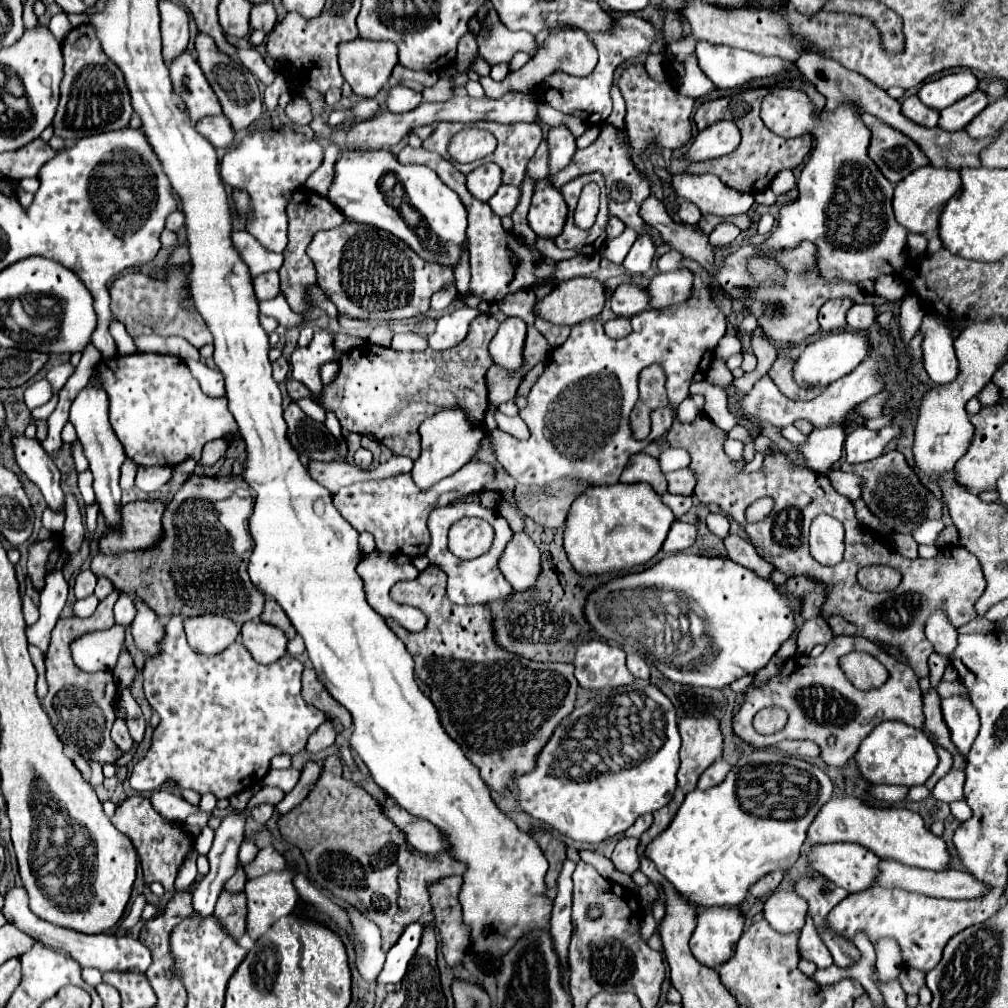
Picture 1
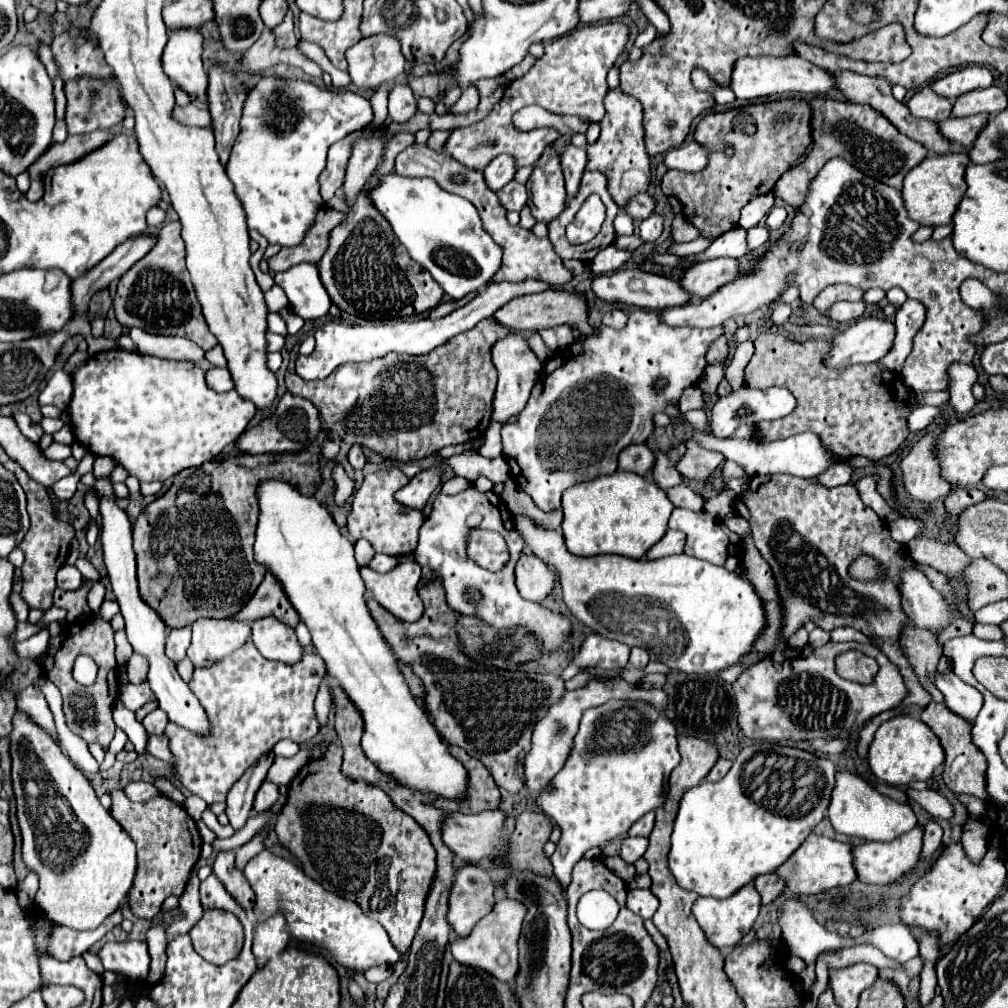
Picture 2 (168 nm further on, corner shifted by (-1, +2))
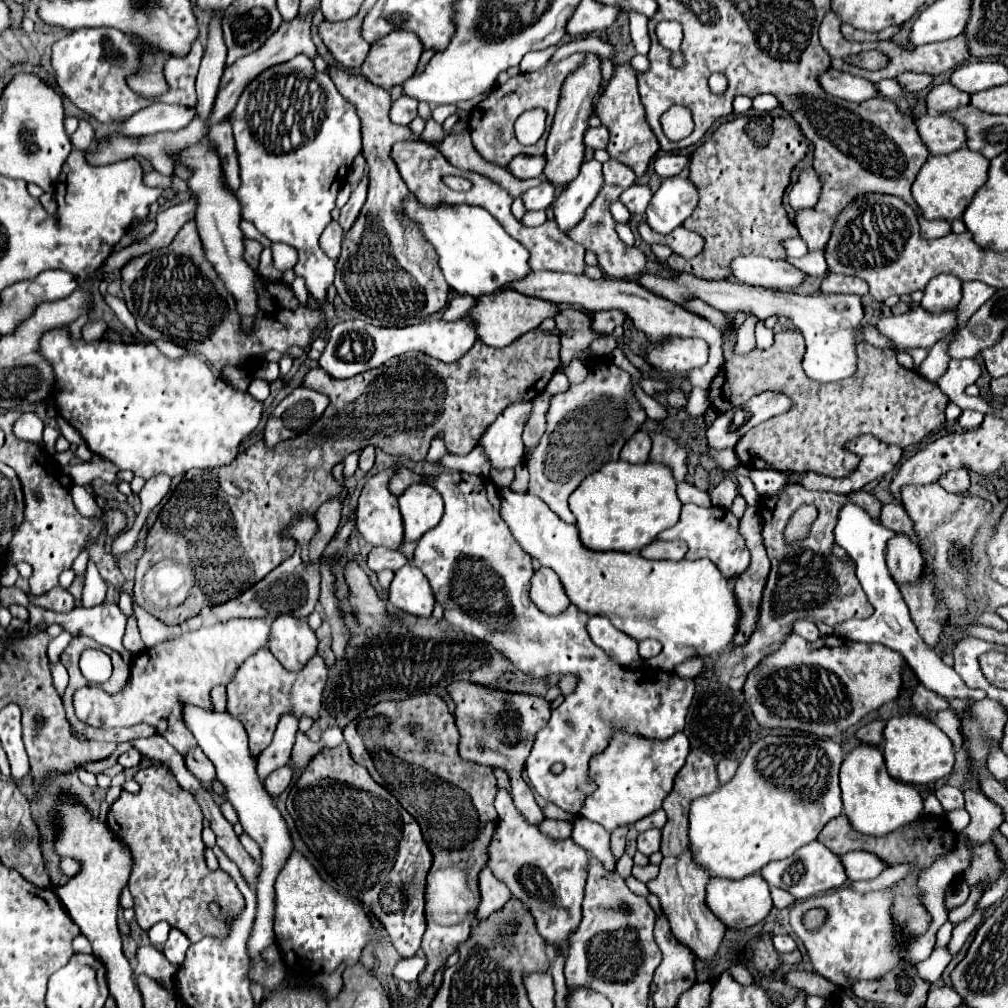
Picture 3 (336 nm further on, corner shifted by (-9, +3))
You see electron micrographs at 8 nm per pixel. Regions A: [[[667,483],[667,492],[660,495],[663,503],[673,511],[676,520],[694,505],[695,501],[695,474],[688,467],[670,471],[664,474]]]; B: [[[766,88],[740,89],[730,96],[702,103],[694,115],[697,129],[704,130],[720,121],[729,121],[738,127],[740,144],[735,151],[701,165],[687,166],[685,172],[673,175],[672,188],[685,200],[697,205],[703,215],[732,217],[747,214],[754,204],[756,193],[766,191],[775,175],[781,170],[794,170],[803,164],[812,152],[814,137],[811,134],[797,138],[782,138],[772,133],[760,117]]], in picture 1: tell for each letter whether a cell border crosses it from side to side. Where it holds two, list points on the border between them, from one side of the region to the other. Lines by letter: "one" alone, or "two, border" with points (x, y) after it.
A: two, border (667, 492), (689, 494), (694, 497)
B: two, border (684, 173), (712, 173), (728, 186), (754, 195)

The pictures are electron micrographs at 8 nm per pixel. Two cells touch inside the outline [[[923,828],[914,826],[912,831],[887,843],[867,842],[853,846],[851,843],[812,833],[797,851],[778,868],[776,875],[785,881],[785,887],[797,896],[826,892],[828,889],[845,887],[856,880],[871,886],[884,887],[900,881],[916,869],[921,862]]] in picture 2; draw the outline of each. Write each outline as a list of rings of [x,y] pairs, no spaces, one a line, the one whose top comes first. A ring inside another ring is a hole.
[[[914,826],[912,831],[903,833],[901,837],[887,843],[867,842],[854,846],[854,867],[858,874],[858,880],[871,886],[884,887],[900,881],[904,875],[908,875],[916,869],[921,862],[921,851],[923,849],[923,828]]]
[[[812,833],[797,851],[778,868],[776,875],[785,881],[785,887],[797,896],[826,892],[828,889],[845,887],[858,880],[854,867],[854,846],[851,843]]]

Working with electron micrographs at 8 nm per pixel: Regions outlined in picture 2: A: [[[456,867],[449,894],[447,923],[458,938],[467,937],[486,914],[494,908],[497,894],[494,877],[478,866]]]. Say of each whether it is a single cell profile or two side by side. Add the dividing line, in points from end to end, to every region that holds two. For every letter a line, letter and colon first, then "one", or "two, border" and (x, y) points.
A: one

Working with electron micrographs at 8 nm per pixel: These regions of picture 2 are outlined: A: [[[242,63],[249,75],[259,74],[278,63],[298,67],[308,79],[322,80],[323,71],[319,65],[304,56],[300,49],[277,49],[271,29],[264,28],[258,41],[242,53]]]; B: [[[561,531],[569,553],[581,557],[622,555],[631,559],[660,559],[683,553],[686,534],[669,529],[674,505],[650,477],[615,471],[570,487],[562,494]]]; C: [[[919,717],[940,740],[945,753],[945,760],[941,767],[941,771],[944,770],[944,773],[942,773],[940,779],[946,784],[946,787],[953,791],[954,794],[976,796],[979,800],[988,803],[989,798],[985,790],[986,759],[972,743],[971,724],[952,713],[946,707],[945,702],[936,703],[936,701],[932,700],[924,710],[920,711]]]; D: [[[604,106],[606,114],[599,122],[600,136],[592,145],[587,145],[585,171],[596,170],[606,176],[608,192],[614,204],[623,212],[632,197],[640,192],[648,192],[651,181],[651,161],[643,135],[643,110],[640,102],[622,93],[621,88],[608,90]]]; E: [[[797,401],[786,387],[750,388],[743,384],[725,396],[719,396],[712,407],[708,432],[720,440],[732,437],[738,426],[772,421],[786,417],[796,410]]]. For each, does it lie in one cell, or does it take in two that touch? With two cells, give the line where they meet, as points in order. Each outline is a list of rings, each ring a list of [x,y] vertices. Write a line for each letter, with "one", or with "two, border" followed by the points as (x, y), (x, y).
A: one
B: two, border (669, 529), (645, 553), (645, 557)
C: one
D: one
E: one

